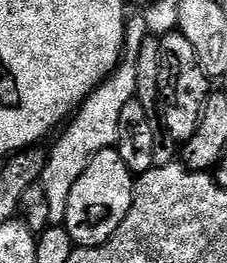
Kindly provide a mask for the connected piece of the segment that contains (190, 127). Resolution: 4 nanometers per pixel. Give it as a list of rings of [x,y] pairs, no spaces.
[[[172,29],[169,35],[161,34],[160,40],[160,85],[158,94],[161,95],[160,99],[160,119],[158,115],[158,123],[168,130],[170,138],[176,142],[176,145],[182,145],[190,137],[194,137],[194,133],[200,124],[200,112],[204,110],[204,100],[210,94],[209,76],[205,75],[200,67],[200,62],[196,60],[194,47],[190,45],[190,41],[186,41],[186,37],[179,29]]]

